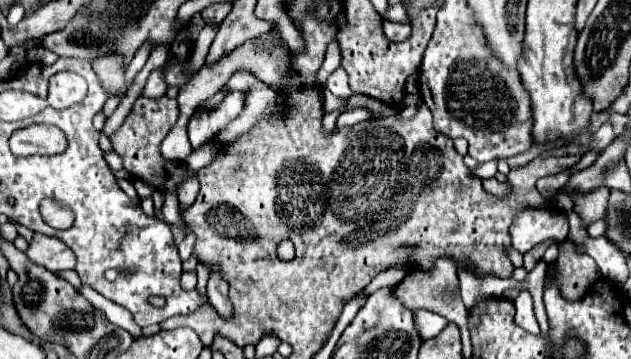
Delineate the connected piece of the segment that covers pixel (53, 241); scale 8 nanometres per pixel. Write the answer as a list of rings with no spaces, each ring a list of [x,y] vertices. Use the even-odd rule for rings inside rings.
[[[34,232],[26,256],[50,272],[72,270],[76,266],[76,256],[68,246],[64,246],[64,242],[40,232]]]

